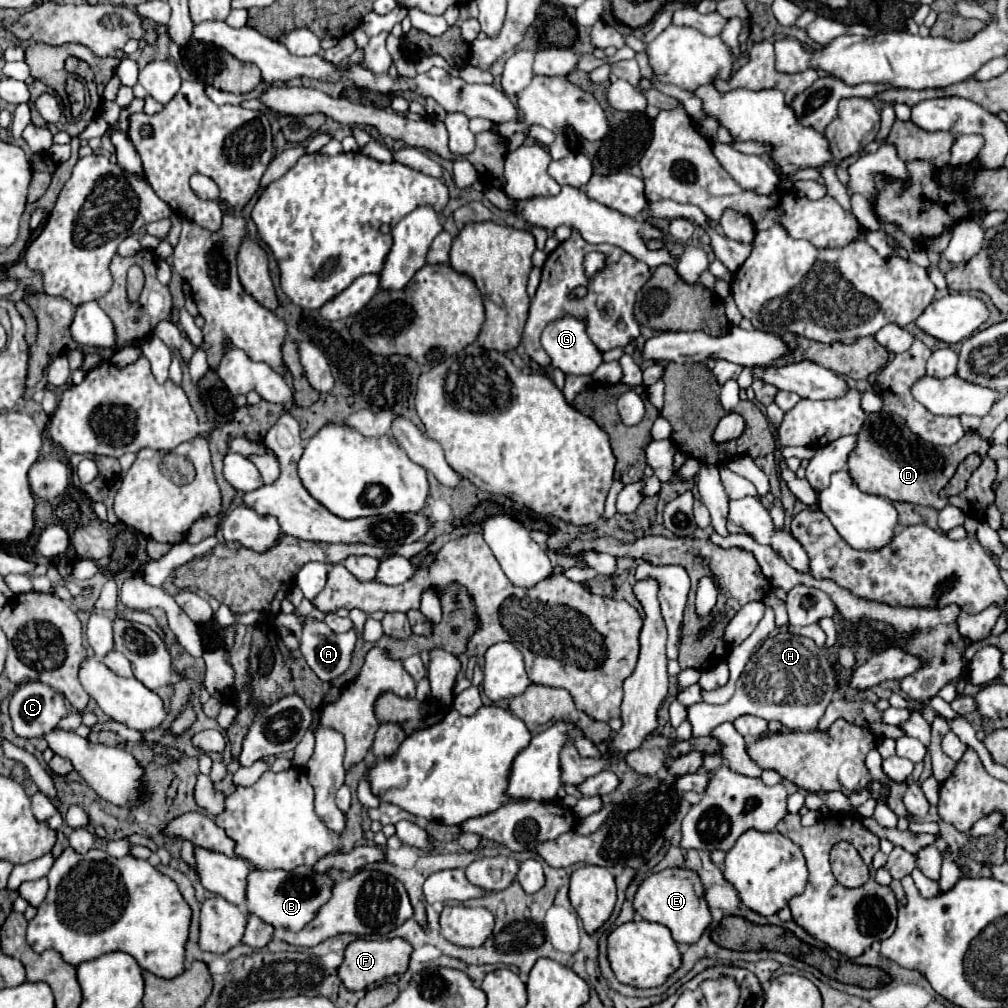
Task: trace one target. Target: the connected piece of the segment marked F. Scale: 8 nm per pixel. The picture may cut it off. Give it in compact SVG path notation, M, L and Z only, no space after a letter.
M395 937L395 939L389 939L389 941L357 939L357 941L349 943L349 947L345 949L345 961L339 967L339 979L345 983L345 987L349 991L367 989L371 983L377 983L385 977L405 973L407 967L409 967L411 953L413 953L413 947L407 941L403 941L401 937Z

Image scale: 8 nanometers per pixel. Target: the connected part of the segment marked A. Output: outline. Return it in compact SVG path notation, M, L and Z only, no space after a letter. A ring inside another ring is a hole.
M307 617L301 627L301 653L321 681L333 681L351 663L355 631L335 633L325 621Z

